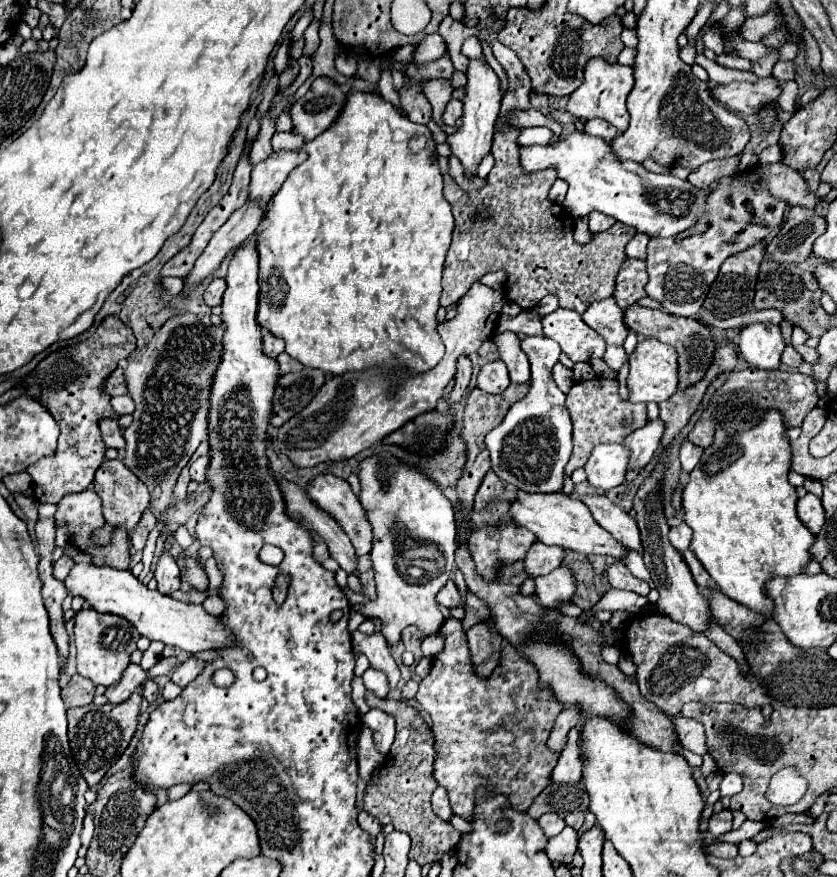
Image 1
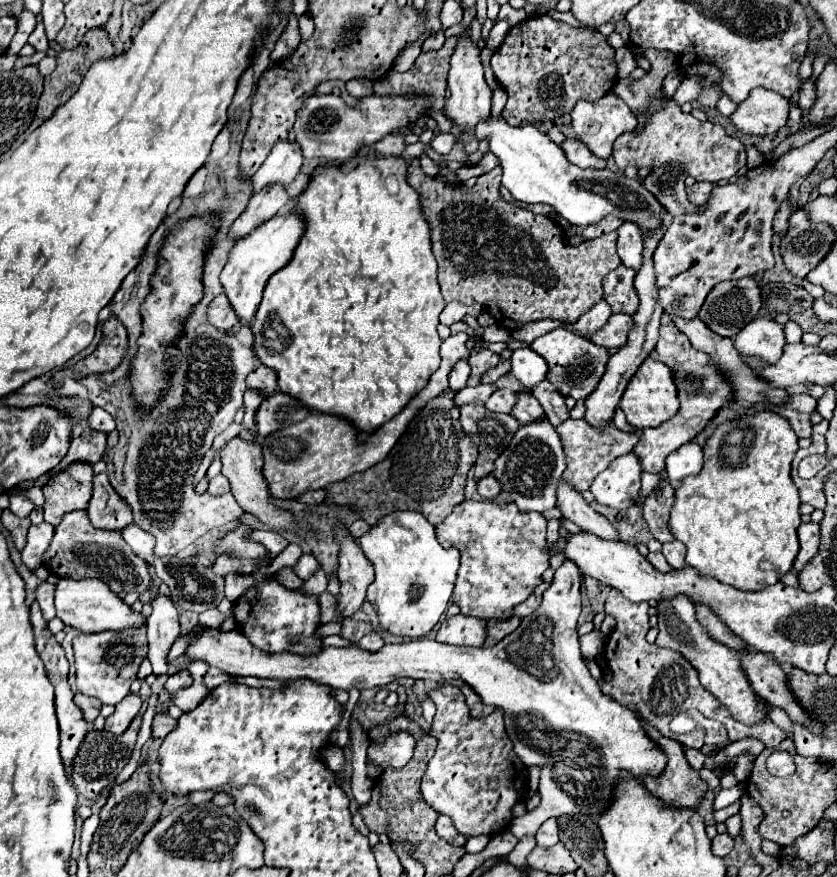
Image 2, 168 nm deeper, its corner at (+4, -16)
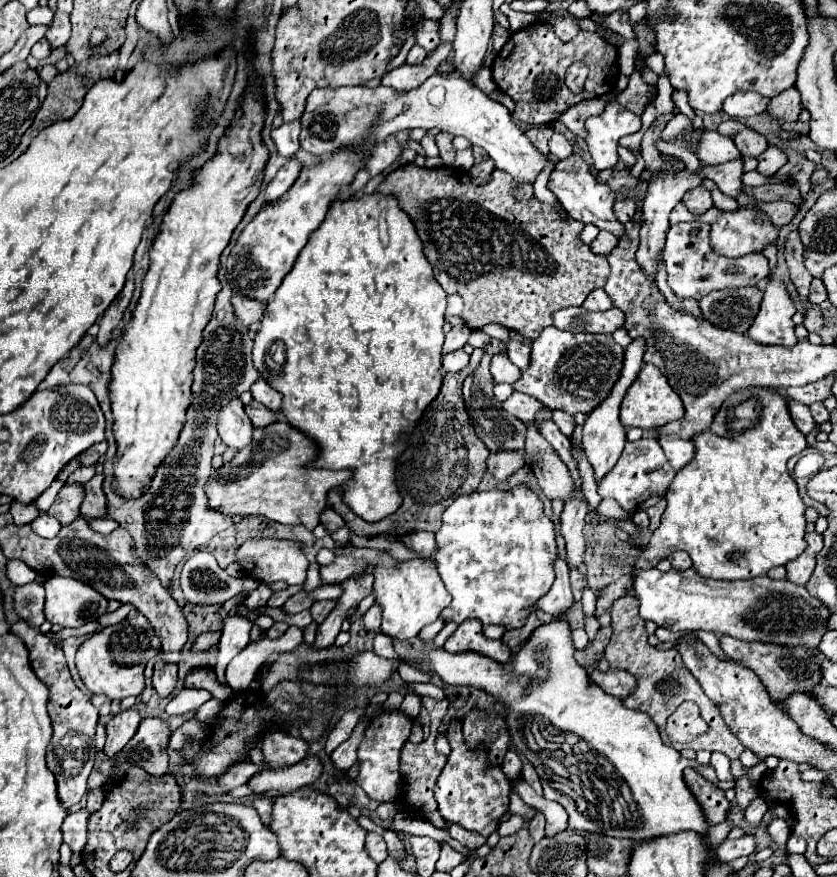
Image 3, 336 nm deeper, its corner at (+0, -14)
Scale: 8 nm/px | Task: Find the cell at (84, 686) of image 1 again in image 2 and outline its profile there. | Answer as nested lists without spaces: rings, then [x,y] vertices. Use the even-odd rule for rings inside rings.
[[[75,694],[75,704],[83,710],[87,722],[93,722],[99,716],[101,710],[101,702],[97,698],[89,698],[85,694]]]

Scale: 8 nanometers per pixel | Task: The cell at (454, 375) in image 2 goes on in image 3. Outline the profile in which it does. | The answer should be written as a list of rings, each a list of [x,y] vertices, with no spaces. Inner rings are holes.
[[[455,350],[451,354],[443,356],[443,368],[447,372],[459,372],[469,364],[469,354],[465,354],[463,350]]]

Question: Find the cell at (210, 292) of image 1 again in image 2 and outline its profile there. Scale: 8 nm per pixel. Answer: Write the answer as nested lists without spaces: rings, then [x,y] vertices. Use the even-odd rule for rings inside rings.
[[[219,294],[213,300],[207,316],[209,316],[211,324],[215,328],[219,328],[219,330],[229,330],[235,324],[239,324],[239,316],[235,314],[235,310],[233,310],[233,306],[231,306],[231,302],[229,302],[229,298],[225,294]]]

